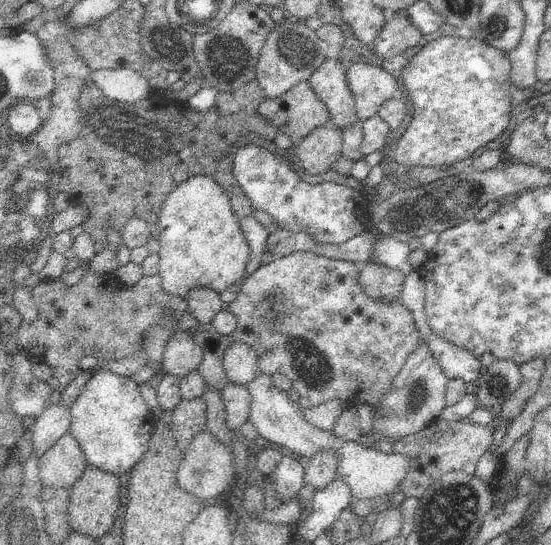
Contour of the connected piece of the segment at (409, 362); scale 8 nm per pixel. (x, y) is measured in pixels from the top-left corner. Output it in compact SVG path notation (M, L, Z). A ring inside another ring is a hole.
M417 329L414 334L419 338L417 347L409 354L402 370L395 376L392 390L373 412L375 418L372 430L374 442L390 438L382 452L392 450L390 446L404 436L416 434L439 420L441 412L447 406L445 403L445 386L449 378L444 375L442 368L430 352L427 340L420 336Z

